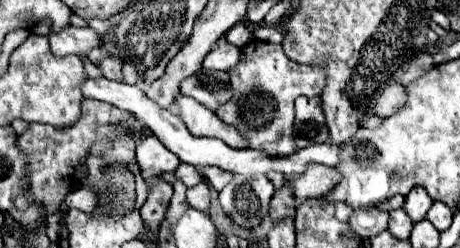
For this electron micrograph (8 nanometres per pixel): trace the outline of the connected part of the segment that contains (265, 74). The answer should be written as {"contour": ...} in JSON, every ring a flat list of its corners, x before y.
{"contour":[[251,40,241,48,241,60,229,70,229,76,233,100,223,104,217,110,217,116,225,124,235,126,249,140,249,148,263,150,279,158,293,154,297,150,293,142,293,102,297,96,321,96,325,86,325,68,289,60,279,44]]}

